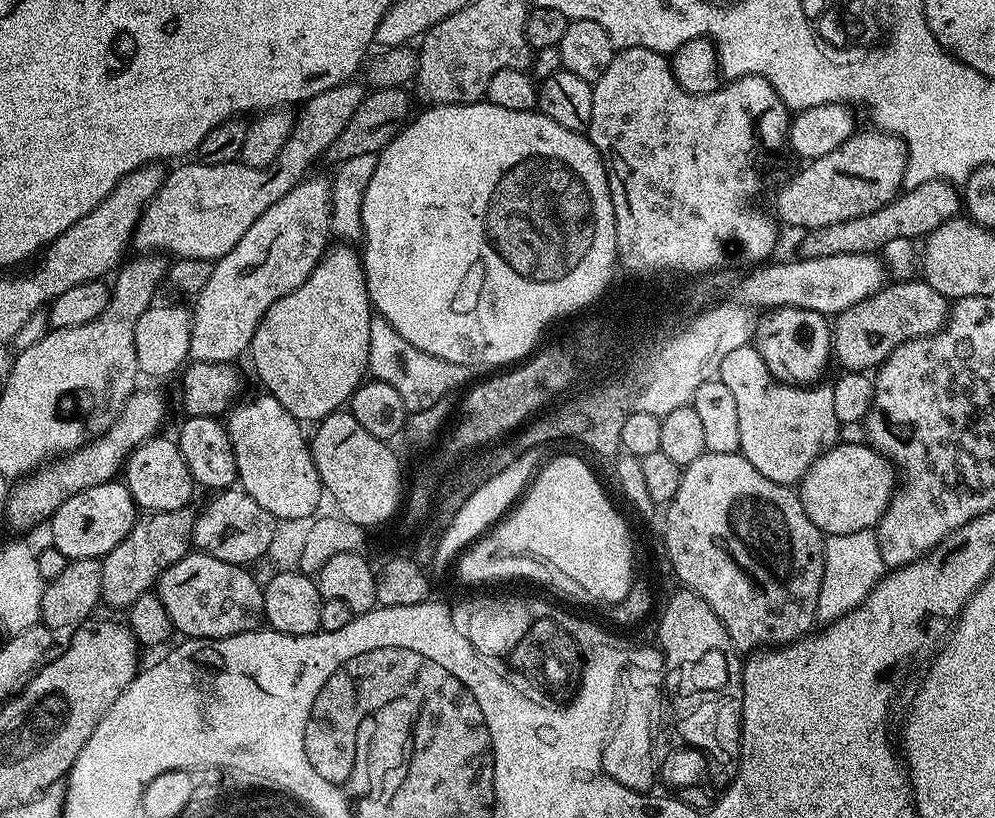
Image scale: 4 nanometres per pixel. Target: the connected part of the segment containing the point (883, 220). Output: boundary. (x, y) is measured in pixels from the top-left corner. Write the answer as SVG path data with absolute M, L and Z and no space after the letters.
M947 180L922 182L922 186L901 191L895 200L883 204L870 214L838 222L834 226L822 226L805 231L799 255L806 259L816 259L838 254L876 254L896 238L906 238L910 241L915 241L916 236L927 238L940 224L946 220L957 219L961 212L962 196L957 185L949 184Z

